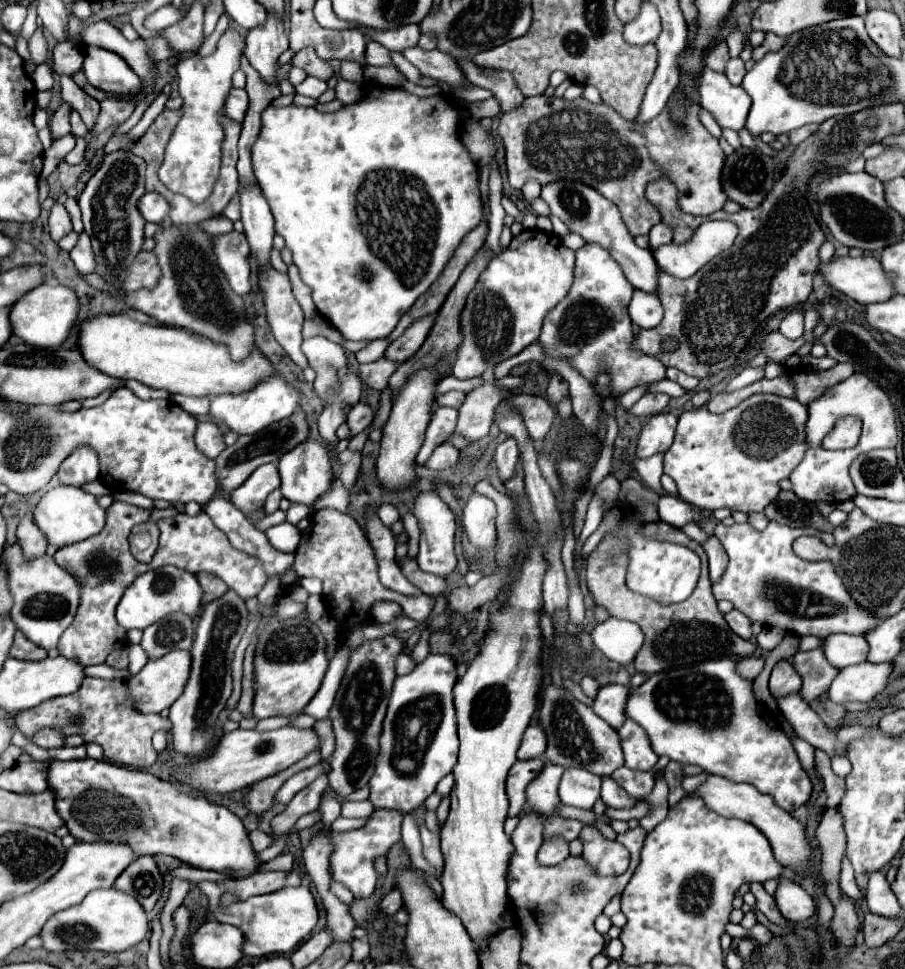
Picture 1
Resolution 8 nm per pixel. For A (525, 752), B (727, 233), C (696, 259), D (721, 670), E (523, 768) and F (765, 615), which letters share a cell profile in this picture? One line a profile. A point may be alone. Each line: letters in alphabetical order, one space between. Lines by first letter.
A
B C
D
E
F

